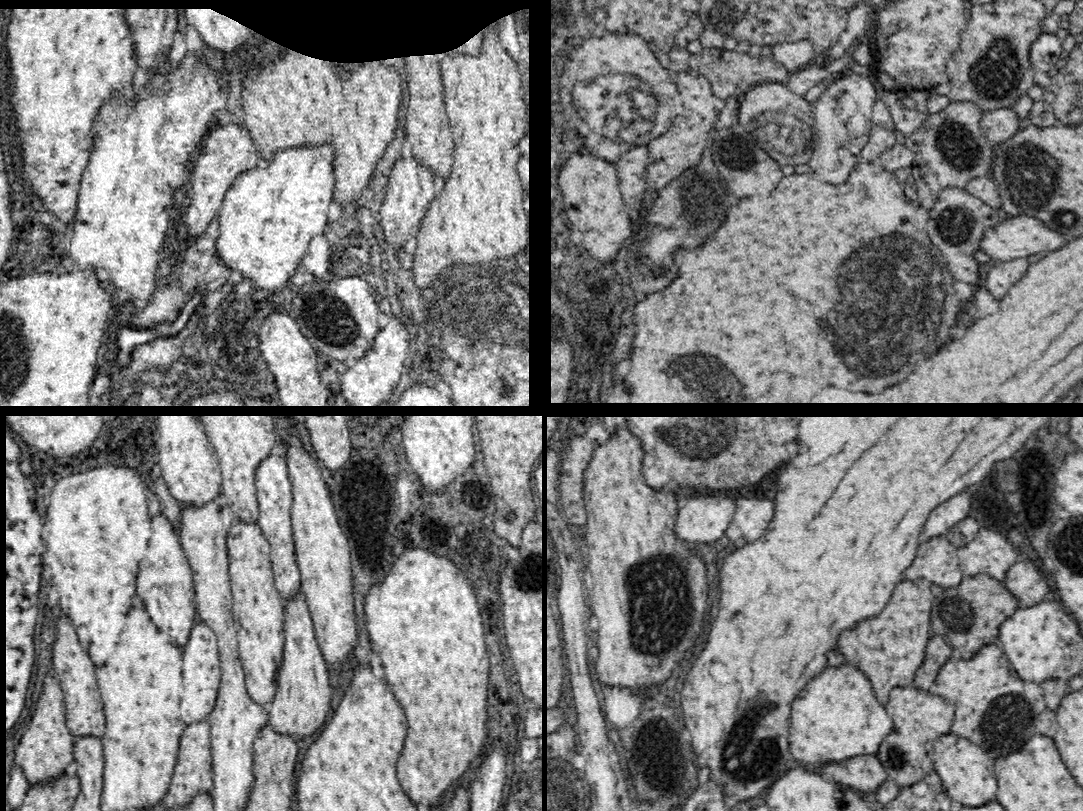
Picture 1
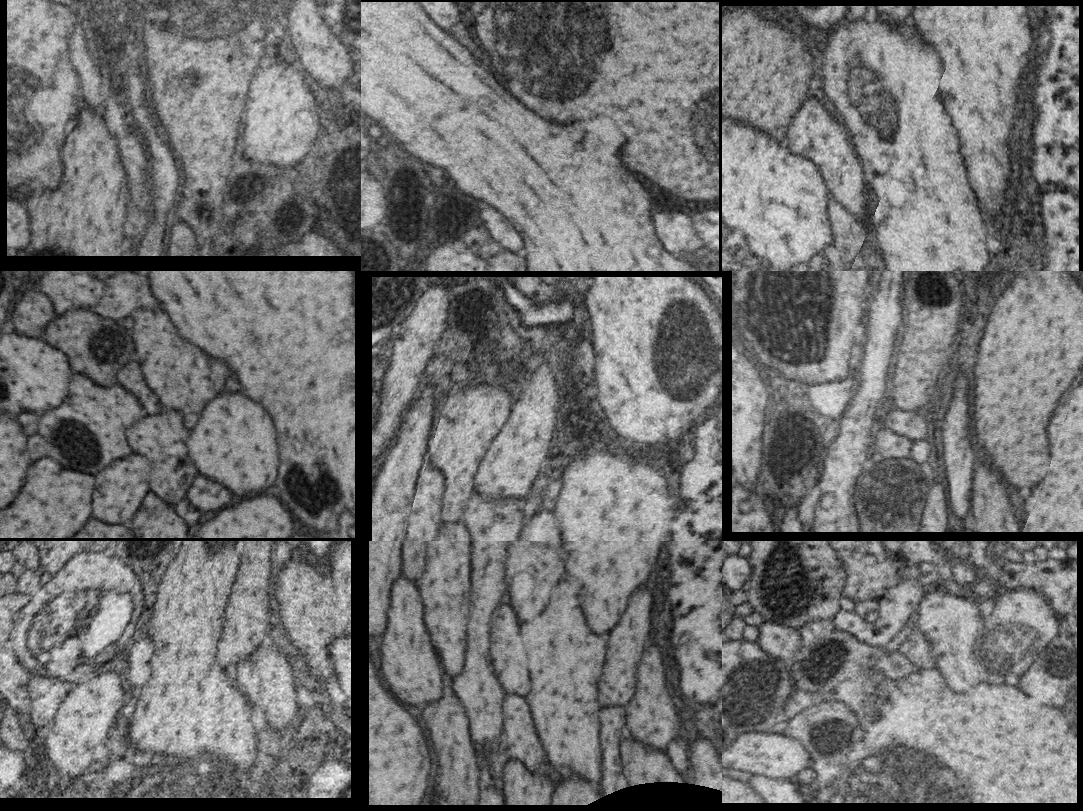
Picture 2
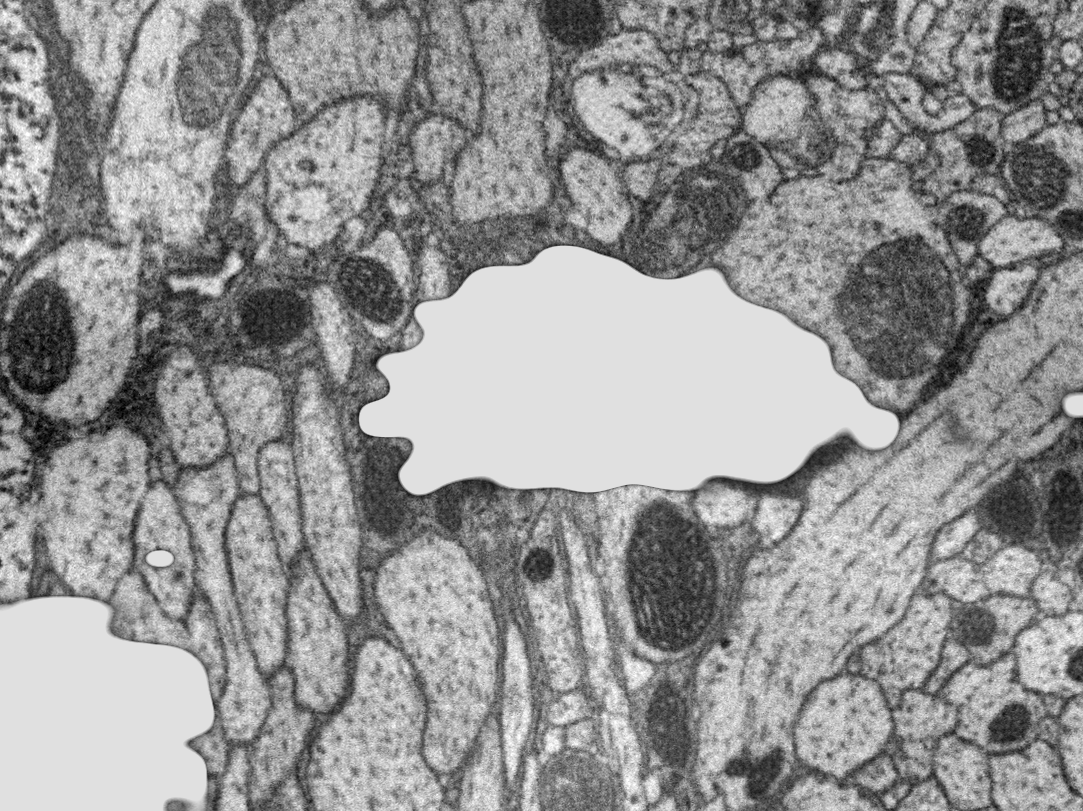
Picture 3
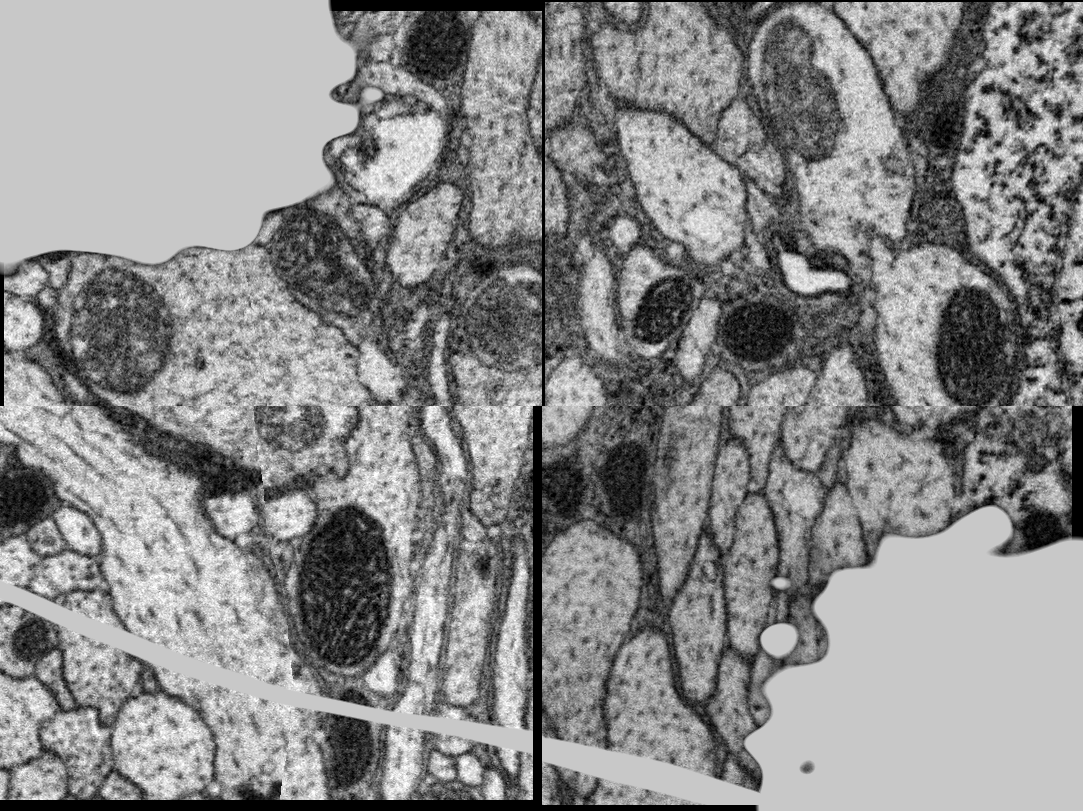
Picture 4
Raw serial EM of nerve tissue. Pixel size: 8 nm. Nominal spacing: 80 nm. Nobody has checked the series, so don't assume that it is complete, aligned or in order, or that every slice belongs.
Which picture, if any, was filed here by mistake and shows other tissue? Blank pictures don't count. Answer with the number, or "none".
none

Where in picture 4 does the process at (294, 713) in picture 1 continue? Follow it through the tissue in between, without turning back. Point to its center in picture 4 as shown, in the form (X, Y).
(697, 620)

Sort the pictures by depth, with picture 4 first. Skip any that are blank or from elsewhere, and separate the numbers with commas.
4, 3, 2, 1

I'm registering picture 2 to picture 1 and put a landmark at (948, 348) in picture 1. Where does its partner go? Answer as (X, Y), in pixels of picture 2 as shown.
(490, 74)

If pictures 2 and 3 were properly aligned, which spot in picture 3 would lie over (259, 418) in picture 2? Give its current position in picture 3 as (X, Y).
(818, 693)

